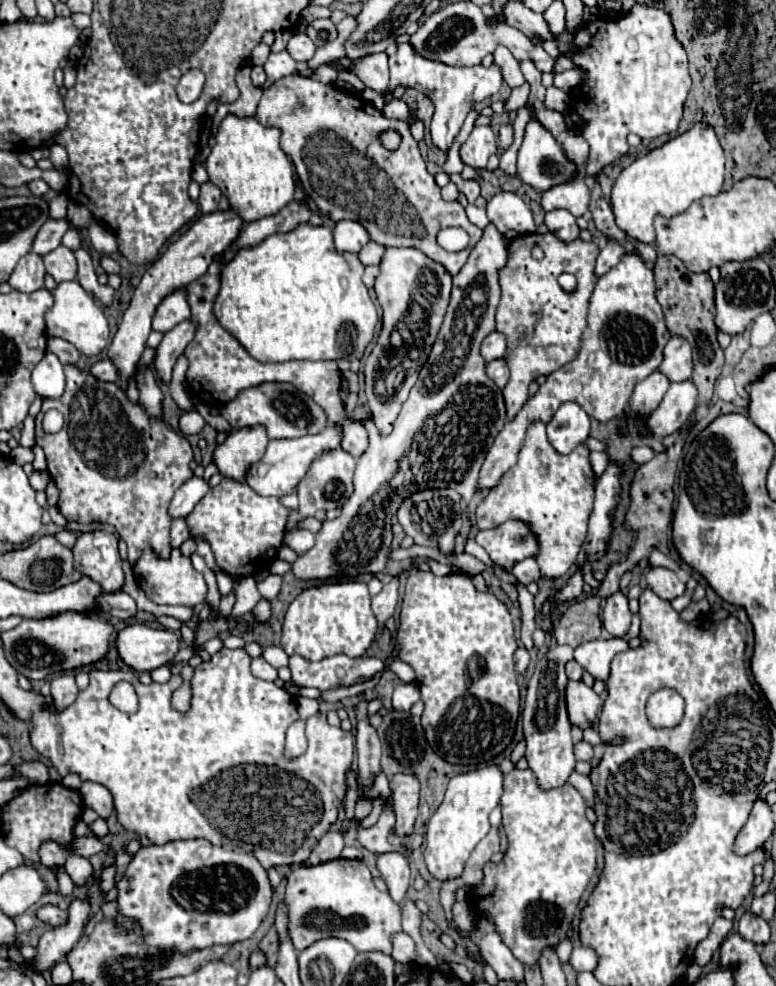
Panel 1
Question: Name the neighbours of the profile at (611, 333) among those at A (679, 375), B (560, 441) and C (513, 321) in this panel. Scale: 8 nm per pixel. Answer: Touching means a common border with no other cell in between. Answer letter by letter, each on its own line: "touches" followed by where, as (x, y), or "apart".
A: touches (663, 352)
B: touches (569, 401)
C: touches (583, 331)

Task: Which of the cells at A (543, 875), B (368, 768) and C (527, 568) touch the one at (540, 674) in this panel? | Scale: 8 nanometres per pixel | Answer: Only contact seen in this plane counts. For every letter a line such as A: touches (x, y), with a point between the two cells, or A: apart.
A: touches (540, 785)
B: apart
C: apart

